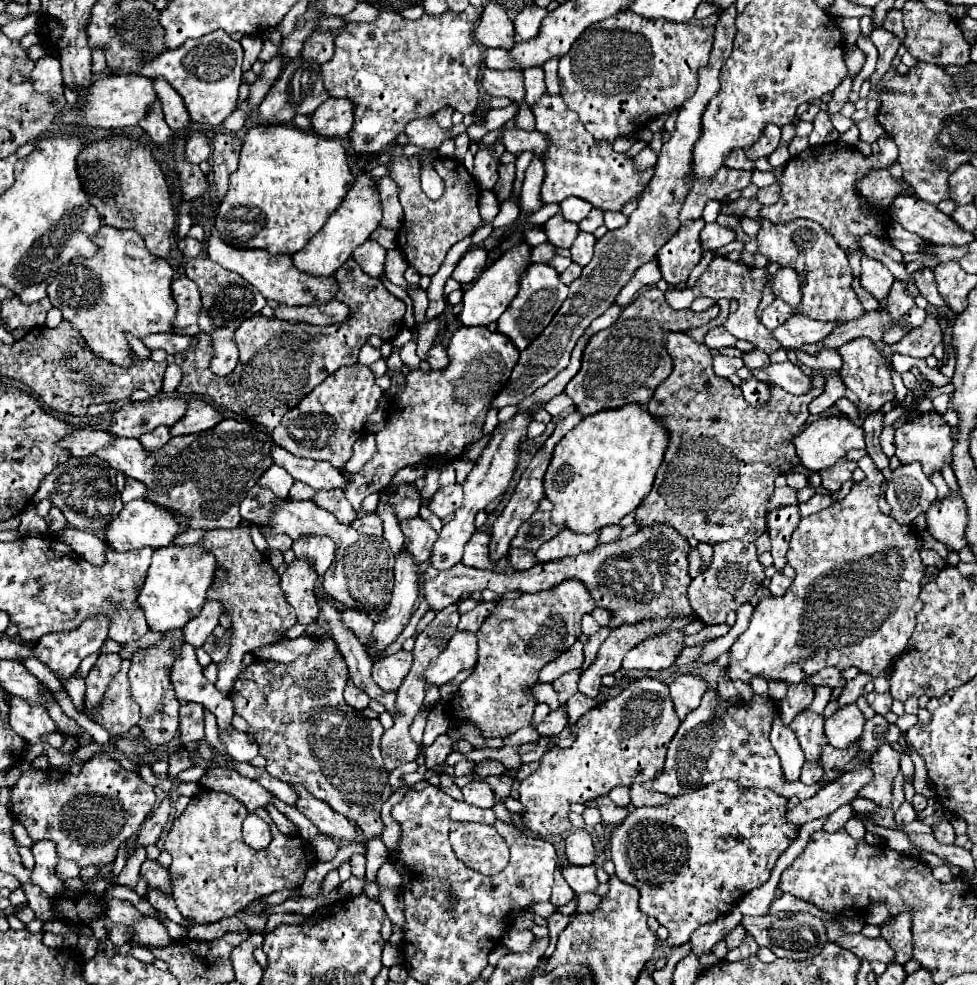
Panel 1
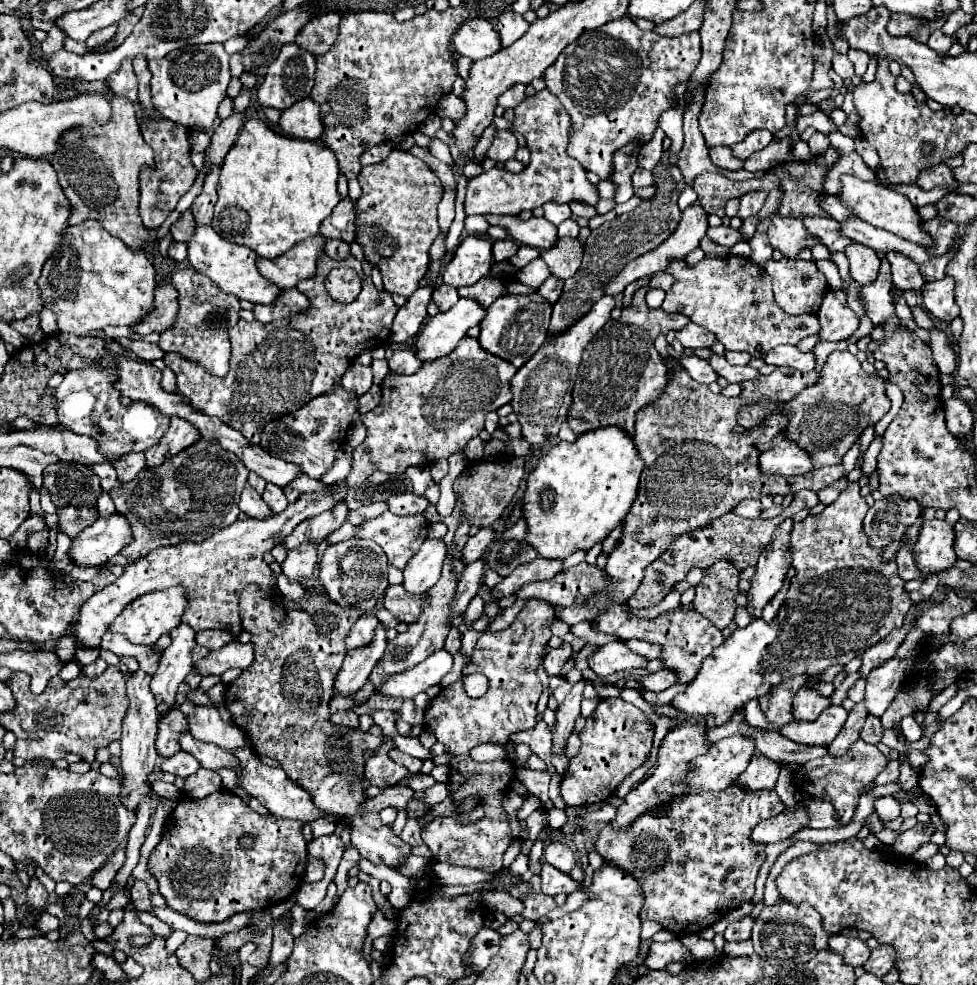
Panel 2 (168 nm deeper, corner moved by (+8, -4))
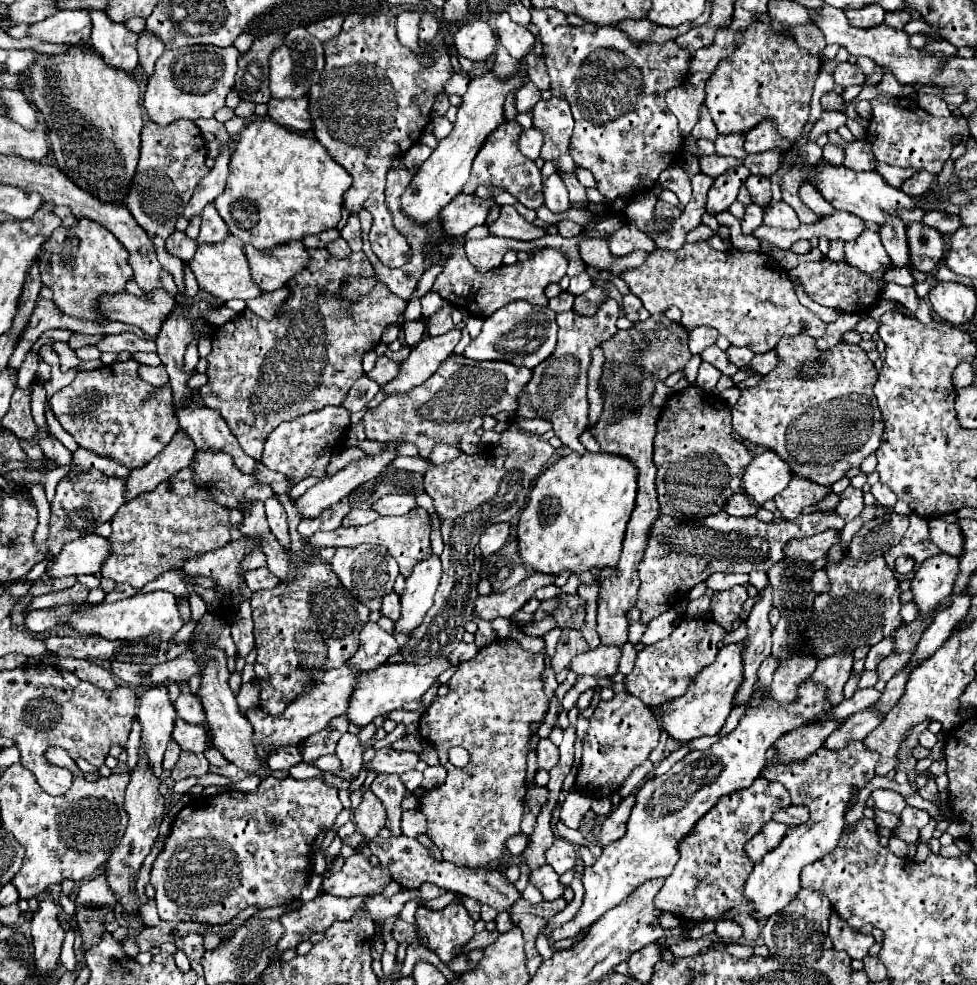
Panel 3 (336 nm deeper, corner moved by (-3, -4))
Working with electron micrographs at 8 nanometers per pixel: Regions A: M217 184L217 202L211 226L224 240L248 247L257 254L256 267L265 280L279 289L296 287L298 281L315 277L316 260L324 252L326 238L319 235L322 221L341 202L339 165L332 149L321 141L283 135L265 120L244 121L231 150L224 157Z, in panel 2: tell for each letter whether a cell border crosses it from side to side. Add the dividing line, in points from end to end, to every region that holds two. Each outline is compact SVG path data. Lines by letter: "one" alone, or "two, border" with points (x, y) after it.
A: two, border (318, 235), (316, 234), (300, 241), (276, 257), (257, 257)

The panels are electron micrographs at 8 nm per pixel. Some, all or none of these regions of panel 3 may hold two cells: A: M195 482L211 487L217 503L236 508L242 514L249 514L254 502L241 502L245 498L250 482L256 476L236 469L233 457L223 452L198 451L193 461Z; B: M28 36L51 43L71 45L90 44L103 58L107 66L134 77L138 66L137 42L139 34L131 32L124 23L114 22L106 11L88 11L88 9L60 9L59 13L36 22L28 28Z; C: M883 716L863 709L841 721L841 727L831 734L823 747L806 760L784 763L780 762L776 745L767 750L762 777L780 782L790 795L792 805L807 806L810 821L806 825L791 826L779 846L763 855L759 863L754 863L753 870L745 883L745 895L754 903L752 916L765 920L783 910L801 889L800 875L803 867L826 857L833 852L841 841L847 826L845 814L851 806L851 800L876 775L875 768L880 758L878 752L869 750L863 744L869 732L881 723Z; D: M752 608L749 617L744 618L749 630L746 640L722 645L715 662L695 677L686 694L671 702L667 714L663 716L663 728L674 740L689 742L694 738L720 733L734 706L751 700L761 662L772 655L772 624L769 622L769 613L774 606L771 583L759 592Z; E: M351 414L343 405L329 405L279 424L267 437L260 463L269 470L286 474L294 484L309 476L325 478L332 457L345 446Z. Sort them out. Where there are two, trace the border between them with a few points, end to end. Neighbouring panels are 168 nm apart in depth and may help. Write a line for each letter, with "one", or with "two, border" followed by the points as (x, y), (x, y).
A: one
B: two, border (90, 11), (91, 28), (88, 39), (89, 43)
C: two, border (861, 741), (851, 741), (839, 750), (822, 748)
D: two, border (746, 640), (741, 655), (743, 682), (735, 694), (733, 700), (735, 705)
E: one

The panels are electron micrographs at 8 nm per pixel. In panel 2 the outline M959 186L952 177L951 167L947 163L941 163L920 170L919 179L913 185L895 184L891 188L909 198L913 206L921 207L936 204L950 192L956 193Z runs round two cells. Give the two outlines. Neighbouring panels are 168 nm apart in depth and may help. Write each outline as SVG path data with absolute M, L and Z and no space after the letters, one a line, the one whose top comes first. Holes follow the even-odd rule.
M947 163L928 166L926 169L920 170L919 179L914 184L922 190L932 190L936 186L945 185L951 193L956 193L960 186L952 177L952 169Z
M895 184L891 188L896 189L899 194L904 194L915 207L936 204L941 198L944 198L944 196L950 193L949 188L946 188L945 185L936 186L932 190L922 190L915 184Z

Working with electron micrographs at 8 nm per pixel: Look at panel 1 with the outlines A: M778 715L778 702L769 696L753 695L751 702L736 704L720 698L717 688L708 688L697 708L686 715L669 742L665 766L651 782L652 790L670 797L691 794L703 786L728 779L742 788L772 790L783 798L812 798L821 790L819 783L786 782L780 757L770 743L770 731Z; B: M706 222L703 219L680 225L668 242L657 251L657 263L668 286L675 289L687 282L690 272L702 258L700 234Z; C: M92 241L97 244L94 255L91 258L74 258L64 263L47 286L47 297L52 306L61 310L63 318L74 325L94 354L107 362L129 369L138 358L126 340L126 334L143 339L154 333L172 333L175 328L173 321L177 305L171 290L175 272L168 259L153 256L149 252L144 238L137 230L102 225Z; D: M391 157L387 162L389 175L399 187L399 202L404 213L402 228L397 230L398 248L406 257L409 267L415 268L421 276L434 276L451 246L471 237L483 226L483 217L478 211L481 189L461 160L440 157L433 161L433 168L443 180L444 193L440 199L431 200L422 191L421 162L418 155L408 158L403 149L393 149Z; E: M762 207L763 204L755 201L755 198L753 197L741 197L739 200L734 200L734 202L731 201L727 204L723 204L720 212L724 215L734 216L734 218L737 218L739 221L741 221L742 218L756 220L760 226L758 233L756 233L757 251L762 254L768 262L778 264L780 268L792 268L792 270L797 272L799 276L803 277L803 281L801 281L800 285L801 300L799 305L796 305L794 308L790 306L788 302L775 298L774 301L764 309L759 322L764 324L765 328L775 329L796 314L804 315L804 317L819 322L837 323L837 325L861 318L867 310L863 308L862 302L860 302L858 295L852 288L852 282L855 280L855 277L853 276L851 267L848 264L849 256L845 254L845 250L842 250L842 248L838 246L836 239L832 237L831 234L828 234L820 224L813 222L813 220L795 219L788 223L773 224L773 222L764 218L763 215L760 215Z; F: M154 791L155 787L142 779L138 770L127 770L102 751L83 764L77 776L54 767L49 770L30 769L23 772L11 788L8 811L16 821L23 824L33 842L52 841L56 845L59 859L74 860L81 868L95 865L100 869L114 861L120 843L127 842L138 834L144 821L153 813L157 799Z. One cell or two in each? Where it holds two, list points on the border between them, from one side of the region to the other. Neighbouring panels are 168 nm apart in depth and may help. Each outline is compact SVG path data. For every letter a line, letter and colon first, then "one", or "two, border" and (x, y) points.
A: one
B: one
C: one
D: one
E: one
F: one

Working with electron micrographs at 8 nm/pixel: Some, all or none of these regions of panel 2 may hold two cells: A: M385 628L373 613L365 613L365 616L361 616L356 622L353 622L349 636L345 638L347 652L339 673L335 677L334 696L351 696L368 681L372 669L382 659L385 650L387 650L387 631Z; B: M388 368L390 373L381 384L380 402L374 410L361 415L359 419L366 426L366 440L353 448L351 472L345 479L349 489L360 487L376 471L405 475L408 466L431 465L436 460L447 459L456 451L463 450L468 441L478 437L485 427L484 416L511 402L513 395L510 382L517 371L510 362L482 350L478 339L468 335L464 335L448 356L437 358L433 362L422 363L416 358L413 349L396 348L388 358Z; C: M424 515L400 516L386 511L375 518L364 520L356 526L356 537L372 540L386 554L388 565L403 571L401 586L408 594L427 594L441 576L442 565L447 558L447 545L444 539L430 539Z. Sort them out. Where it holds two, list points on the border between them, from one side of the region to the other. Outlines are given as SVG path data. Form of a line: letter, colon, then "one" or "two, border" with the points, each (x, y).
A: two, border (378, 622), (370, 641), (365, 645), (347, 650)
B: two, border (423, 363), (413, 373), (390, 373)
C: two, border (428, 538), (419, 546), (403, 570)

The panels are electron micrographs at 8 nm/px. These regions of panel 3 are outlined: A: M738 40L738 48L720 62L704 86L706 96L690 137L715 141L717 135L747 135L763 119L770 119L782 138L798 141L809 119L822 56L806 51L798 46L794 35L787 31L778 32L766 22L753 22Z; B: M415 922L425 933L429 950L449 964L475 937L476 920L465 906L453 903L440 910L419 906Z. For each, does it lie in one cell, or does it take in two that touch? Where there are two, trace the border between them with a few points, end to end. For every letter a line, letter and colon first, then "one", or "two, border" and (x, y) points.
A: two, border (704, 103), (707, 113), (719, 134)
B: one

